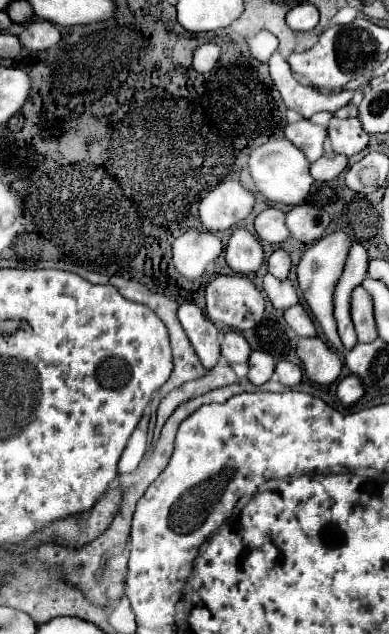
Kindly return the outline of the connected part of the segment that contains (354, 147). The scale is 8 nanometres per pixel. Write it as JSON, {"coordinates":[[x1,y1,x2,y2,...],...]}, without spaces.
{"coordinates":[[331,117,329,139,331,139,333,151,347,155,347,157,361,153,369,143,369,135,363,131,361,121,357,117,353,117,353,119]]}

